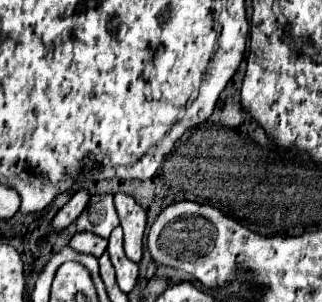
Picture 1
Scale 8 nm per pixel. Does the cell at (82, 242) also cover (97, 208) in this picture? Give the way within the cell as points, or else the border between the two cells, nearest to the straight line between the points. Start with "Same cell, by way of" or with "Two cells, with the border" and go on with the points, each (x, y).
Two cells, with the border (77, 232), (96, 233), (96, 235), (99, 235), (100, 237), (103, 237), (104, 239), (108, 240)

